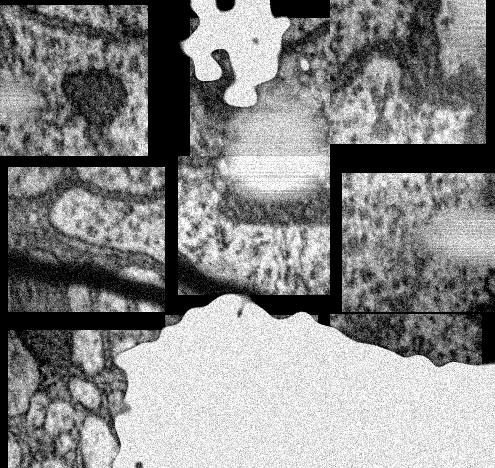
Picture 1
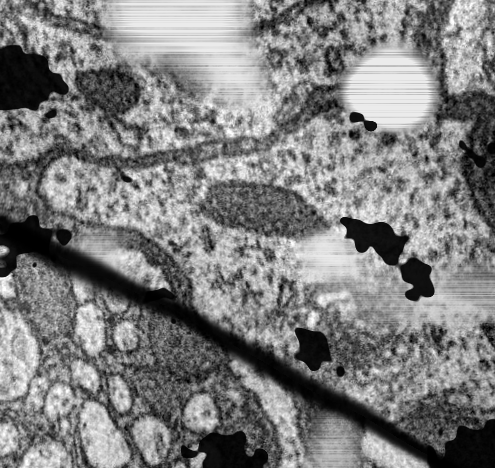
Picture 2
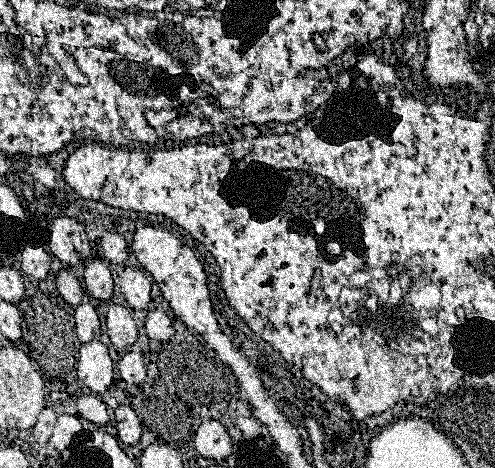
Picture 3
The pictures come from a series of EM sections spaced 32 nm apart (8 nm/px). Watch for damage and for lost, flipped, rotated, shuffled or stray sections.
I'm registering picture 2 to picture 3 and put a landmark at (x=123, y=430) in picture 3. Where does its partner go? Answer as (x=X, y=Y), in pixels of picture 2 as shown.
(x=115, y=401)

